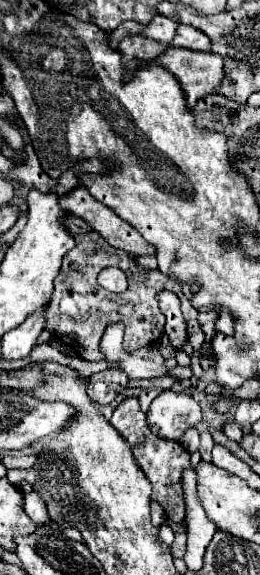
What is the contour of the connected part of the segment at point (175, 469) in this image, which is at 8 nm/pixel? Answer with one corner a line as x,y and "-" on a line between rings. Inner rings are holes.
126,398
112,414
110,424
122,434
122,438
130,444
134,460
152,482
152,500
158,502
166,518
172,522
184,520
184,498
182,498
182,470
190,466
190,454
174,440
162,440
154,436
146,424
146,414
138,406
138,398

